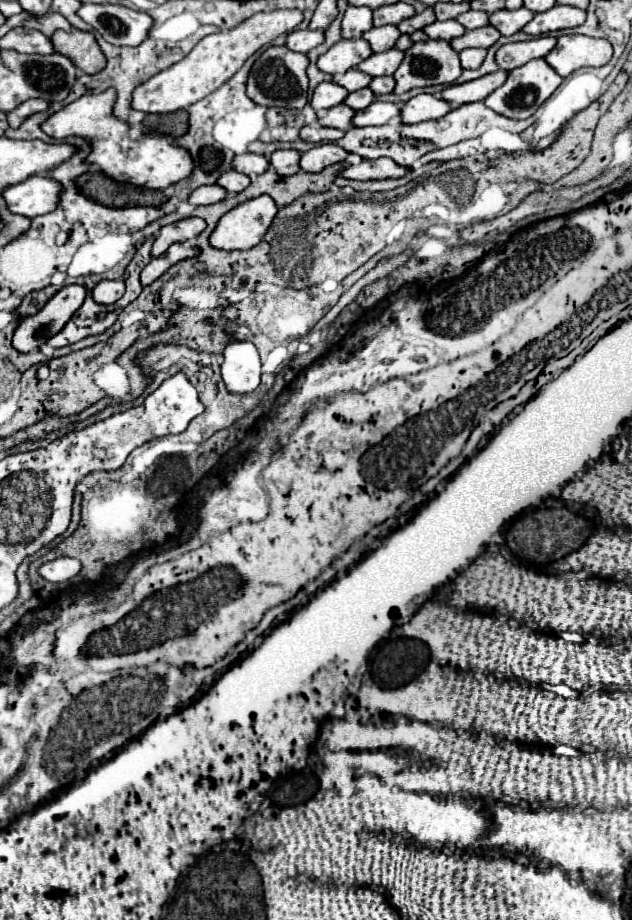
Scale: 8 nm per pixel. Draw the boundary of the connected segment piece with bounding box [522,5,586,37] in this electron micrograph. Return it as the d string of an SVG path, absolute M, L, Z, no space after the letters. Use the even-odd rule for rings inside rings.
M556 5L544 13L536 13L534 19L522 29L528 35L546 35L552 31L560 31L560 29L570 29L570 27L578 27L586 21L586 11L582 9L574 9L574 7L566 7L566 5Z

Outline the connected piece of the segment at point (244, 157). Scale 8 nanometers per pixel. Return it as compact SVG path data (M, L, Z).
M242 153L236 155L232 161L232 167L244 175L252 175L252 173L264 173L268 169L268 159L264 155L256 155L256 153Z

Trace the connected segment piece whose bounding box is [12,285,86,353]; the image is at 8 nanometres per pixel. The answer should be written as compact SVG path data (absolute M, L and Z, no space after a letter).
M66 285L62 287L38 313L24 317L12 339L12 347L20 353L30 353L54 337L68 319L80 309L84 303L86 289L82 285Z

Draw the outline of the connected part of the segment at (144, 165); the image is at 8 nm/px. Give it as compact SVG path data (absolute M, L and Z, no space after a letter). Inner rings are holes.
M106 89L96 95L82 95L80 99L52 113L40 127L46 135L54 139L64 139L70 135L84 137L90 143L90 155L86 157L86 163L96 165L106 177L118 183L130 183L142 189L166 189L192 173L194 163L190 161L190 153L172 145L168 137L148 133L140 143L130 141L130 127L112 115L112 107L114 89Z

